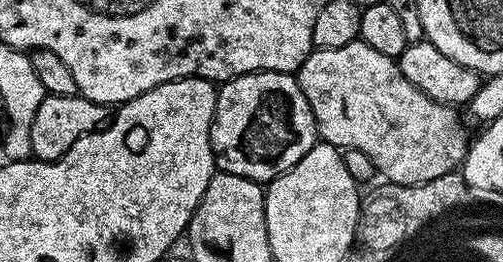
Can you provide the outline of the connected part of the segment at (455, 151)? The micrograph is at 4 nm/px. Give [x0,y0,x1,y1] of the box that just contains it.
[295,41,471,185]

